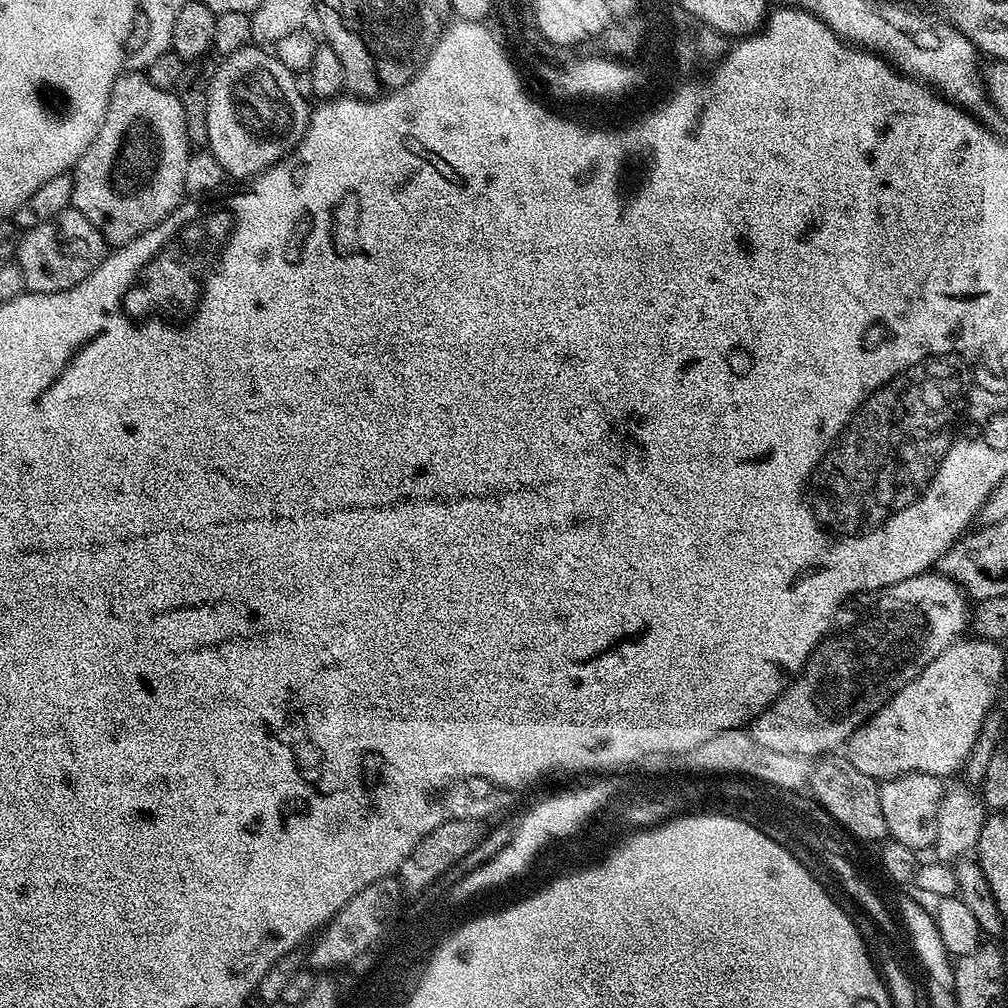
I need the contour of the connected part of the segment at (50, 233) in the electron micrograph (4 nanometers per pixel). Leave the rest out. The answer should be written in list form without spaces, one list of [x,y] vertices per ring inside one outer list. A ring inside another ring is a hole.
[[[70,206],[62,210],[62,214],[50,218],[50,222],[27,229],[19,237],[14,263],[22,270],[28,292],[65,292],[90,275],[104,261],[105,255],[106,241],[102,233]]]

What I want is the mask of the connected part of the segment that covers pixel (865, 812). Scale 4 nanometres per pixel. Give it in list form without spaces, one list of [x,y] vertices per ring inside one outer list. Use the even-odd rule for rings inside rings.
[[[832,754],[827,759],[817,759],[812,780],[819,804],[849,837],[857,836],[860,840],[880,840],[888,836],[886,818],[882,816],[880,784],[873,777],[862,774],[858,766],[850,763],[847,755]],[[825,760],[828,760],[828,764]]]

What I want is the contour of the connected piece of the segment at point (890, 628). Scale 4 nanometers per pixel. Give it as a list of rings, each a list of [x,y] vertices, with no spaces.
[[[929,570],[914,578],[906,578],[902,584],[879,593],[880,605],[876,612],[841,611],[834,621],[831,635],[820,641],[809,654],[803,670],[776,697],[778,706],[790,710],[790,716],[784,720],[790,726],[790,732],[786,732],[790,750],[818,758],[839,749],[836,747],[839,744],[841,747],[903,684],[908,684],[929,662],[938,658],[942,650],[965,635],[964,627],[967,629],[970,624],[970,600],[955,580],[940,575],[939,571]]]

